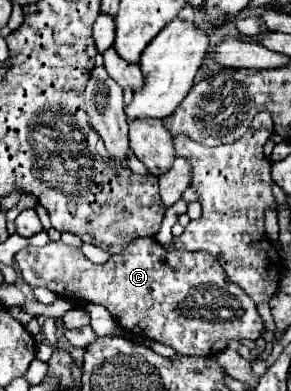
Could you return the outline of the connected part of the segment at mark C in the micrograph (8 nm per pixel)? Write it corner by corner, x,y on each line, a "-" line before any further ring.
154,238
132,240
132,244
128,244
128,248
122,254
110,256
110,260
104,264
90,262
80,248
68,246
62,240
48,242
42,248
26,246
20,252
16,252
16,262
22,272
22,278
30,286
46,286
56,296
66,300
102,304
124,330
172,346
180,354
192,354
192,356
218,354
228,346
230,340
244,340
244,338
256,340
264,328
264,322
256,312
256,304
236,284
232,284
226,278
218,262
210,262
210,260
212,256
200,258
200,252
186,252
186,250
166,252

